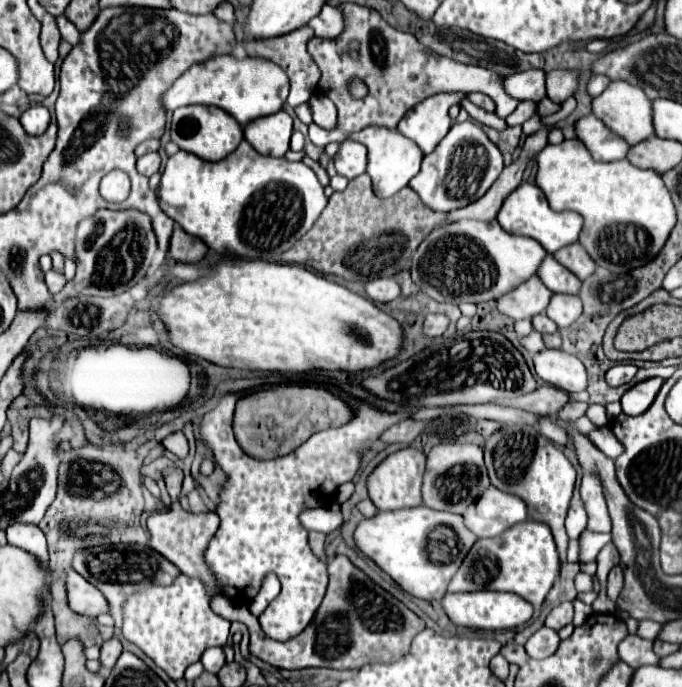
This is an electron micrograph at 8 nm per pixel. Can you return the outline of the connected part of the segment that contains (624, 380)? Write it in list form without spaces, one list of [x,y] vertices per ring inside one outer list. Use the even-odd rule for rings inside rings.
[[[616,364],[606,372],[606,382],[608,382],[608,386],[614,386],[614,388],[628,384],[634,378],[636,370],[638,368],[634,364]]]

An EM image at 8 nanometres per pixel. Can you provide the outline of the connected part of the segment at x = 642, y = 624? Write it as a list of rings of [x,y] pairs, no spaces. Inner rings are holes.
[[[640,620],[640,622],[638,622],[638,630],[636,630],[636,634],[638,634],[640,638],[654,640],[654,638],[658,636],[660,628],[662,628],[662,624],[658,624],[658,622],[652,622],[652,620]]]

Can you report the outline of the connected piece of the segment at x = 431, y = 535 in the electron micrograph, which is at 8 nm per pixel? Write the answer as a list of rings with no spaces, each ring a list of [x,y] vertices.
[[[418,506],[376,512],[376,518],[364,518],[354,530],[354,542],[356,548],[374,560],[404,592],[422,600],[440,600],[464,556],[476,542],[476,536],[464,526],[458,514]]]

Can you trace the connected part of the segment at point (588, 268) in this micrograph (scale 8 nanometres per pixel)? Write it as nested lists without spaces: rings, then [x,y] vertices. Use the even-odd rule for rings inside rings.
[[[578,242],[572,244],[572,246],[560,248],[560,250],[554,254],[554,258],[556,258],[562,266],[566,266],[572,274],[576,274],[580,280],[588,278],[588,276],[594,272],[594,268],[596,268],[596,264],[594,264],[592,258],[588,256],[588,252],[586,252]]]

